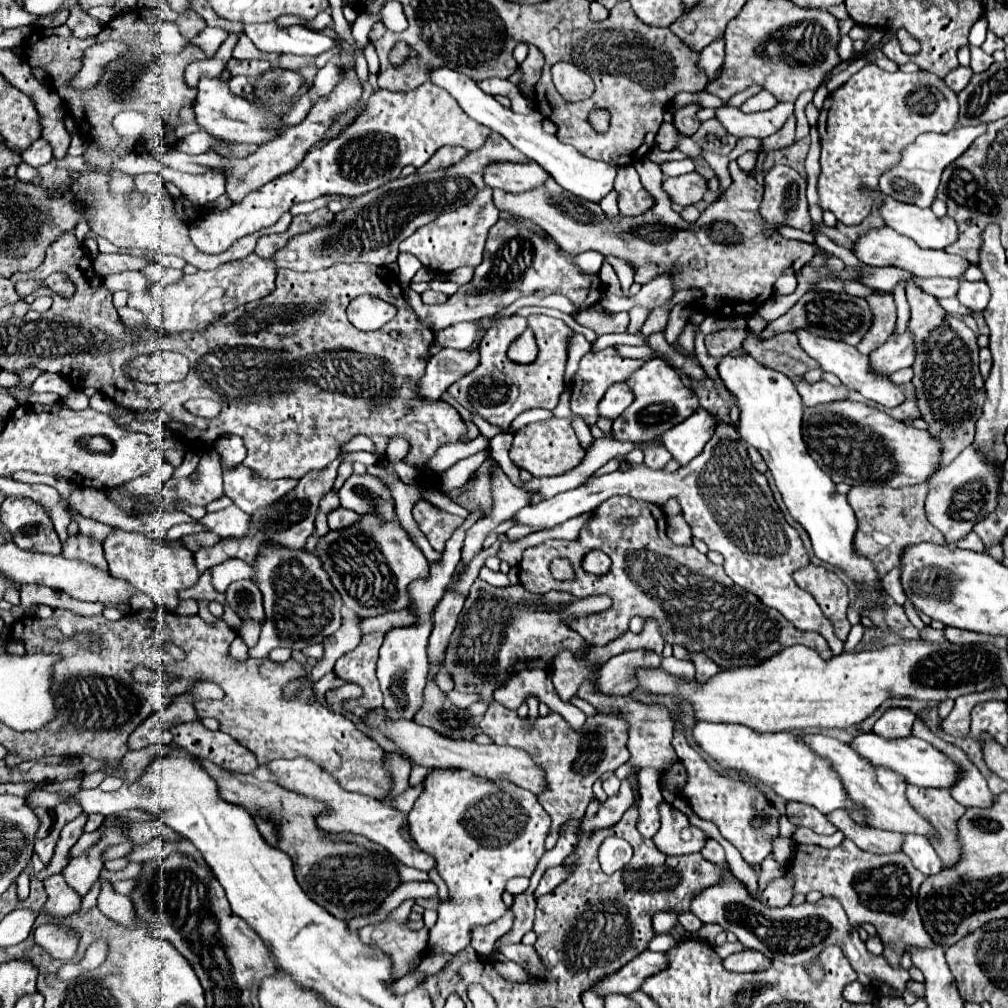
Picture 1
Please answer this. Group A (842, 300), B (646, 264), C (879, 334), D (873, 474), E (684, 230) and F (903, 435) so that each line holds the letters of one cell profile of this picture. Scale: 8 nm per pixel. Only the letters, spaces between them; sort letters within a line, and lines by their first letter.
A
B E
C
D F

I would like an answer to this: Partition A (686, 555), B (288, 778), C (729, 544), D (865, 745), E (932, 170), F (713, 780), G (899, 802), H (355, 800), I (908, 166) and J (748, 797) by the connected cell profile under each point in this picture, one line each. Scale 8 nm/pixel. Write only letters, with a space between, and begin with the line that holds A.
A
B H
C
D
E I
F J
G

